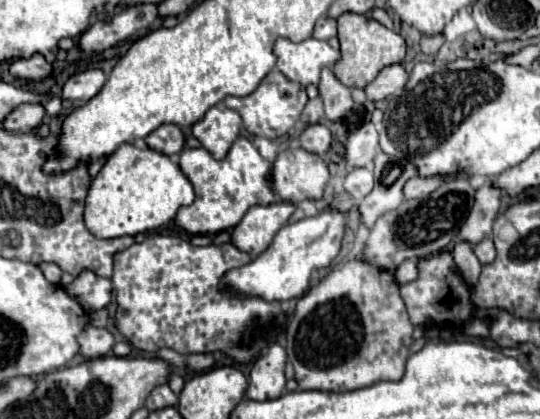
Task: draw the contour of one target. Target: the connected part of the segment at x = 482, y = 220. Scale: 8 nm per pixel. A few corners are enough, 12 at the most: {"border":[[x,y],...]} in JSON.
{"border":[[492,182],[476,192],[460,240],[478,244],[492,234],[502,192]]}

